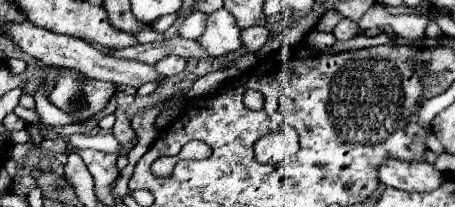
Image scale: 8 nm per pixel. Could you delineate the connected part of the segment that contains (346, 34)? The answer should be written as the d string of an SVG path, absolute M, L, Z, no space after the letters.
M344 18L344 20L338 22L338 26L336 26L336 30L332 34L336 36L336 40L350 40L356 34L360 34L360 28L356 26L356 22L350 22L350 20Z

